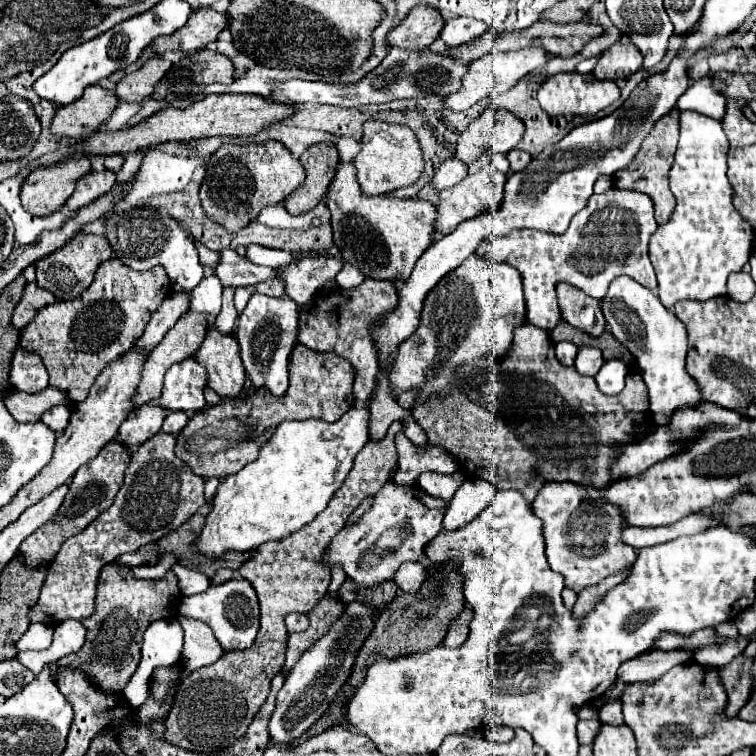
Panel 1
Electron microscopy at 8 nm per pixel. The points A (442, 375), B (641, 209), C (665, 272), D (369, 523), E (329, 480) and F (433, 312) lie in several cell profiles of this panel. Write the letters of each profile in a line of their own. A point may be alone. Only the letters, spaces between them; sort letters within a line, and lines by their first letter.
A F
B
C
D
E

